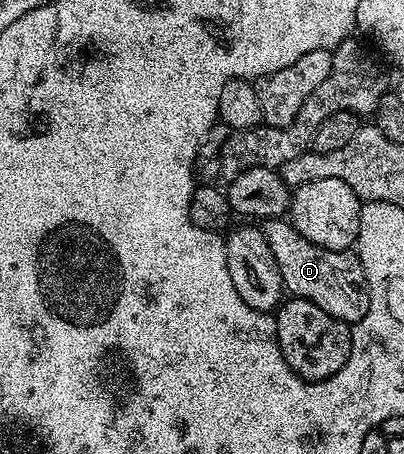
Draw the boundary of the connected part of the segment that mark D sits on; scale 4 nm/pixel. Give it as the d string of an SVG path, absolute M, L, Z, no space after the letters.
M283 218L268 219L263 231L290 295L296 299L309 300L330 316L348 324L357 323L366 317L370 310L369 283L356 251L335 251L315 246Z

